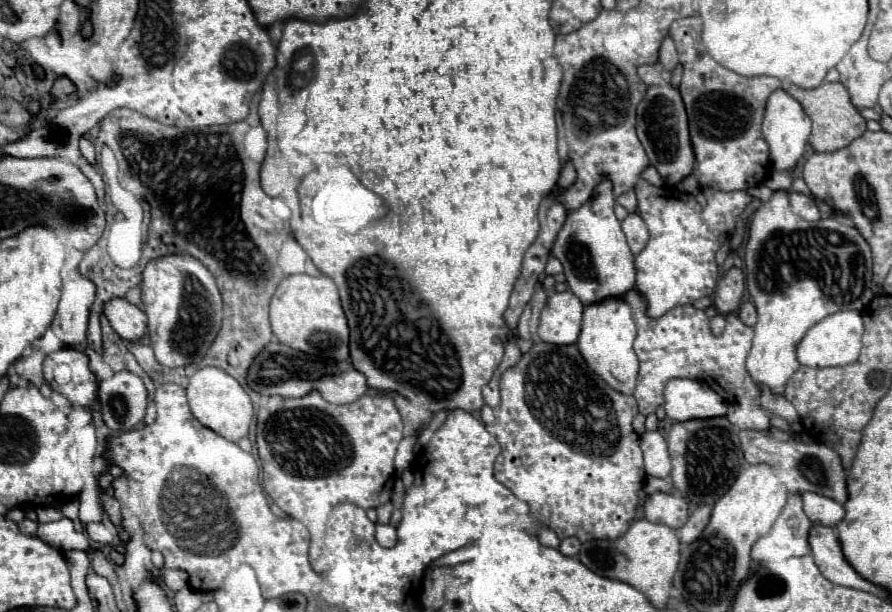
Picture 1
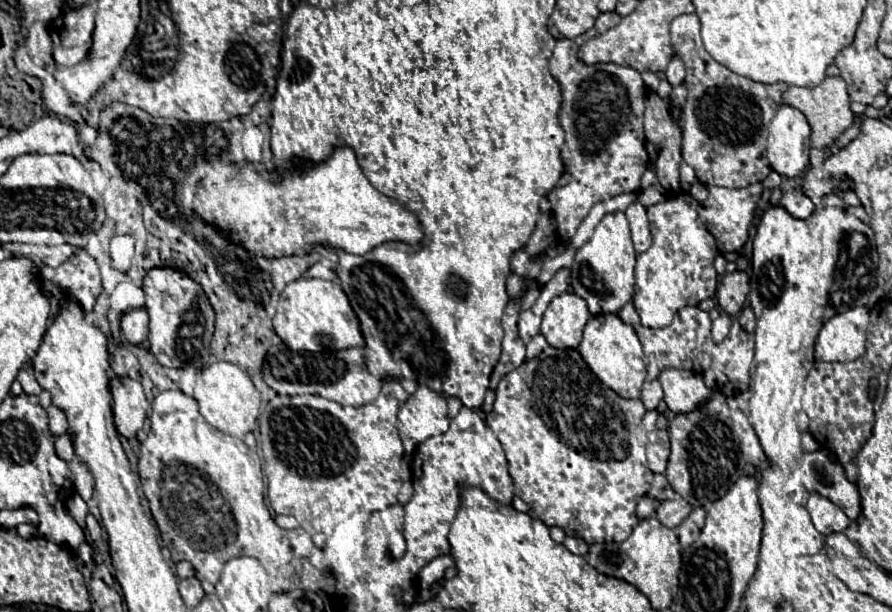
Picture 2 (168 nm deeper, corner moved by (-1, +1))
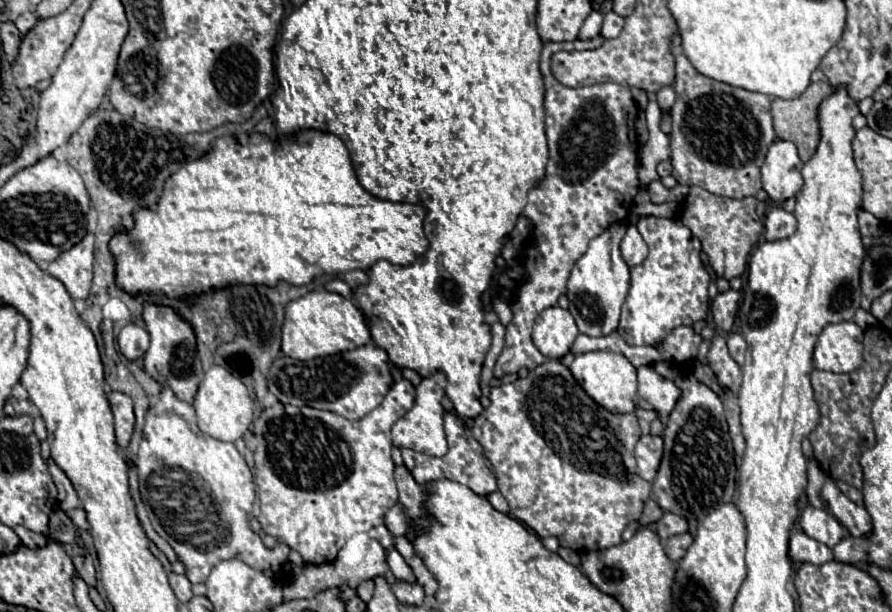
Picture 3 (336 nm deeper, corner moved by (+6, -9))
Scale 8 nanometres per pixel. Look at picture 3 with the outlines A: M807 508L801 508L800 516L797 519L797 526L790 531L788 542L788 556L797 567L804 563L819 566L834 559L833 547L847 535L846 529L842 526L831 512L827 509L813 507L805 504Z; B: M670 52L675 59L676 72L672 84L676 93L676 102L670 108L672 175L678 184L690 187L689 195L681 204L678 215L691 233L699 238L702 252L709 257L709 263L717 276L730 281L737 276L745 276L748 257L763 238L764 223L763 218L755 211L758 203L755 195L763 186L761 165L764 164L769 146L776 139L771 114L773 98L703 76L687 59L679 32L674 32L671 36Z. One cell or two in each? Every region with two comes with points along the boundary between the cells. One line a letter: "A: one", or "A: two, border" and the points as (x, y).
A: two, border (797, 526), (810, 537), (824, 543), (831, 549)
B: two, border (690, 187), (697, 185), (716, 195), (727, 197), (754, 197)

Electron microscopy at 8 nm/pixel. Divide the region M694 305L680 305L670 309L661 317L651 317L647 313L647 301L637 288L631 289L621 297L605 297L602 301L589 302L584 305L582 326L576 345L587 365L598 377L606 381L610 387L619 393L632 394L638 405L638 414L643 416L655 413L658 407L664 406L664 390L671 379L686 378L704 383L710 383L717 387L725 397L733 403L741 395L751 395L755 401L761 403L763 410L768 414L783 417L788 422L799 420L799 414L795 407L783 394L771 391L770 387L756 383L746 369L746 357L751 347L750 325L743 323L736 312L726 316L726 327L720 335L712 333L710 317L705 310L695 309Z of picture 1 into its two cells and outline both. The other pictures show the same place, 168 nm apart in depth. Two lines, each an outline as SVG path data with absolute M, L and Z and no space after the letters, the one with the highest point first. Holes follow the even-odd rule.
M637 288L625 293L625 301L633 310L633 318L637 326L637 336L633 344L633 352L639 360L639 370L634 390L632 391L638 405L638 414L643 416L655 413L658 407L664 406L664 390L671 379L686 378L717 387L725 397L733 403L741 395L751 395L761 403L768 414L783 417L788 422L799 420L795 407L783 394L771 391L770 387L756 383L746 369L746 357L751 347L750 325L743 323L736 312L726 316L726 327L720 335L712 333L710 317L705 310L695 309L694 305L680 305L670 309L661 317L651 317L647 313L647 301Z
M624 296L605 297L602 301L584 305L583 312L581 331L576 341L583 359L615 391L632 394L638 376L639 360L633 352L637 326L629 303Z

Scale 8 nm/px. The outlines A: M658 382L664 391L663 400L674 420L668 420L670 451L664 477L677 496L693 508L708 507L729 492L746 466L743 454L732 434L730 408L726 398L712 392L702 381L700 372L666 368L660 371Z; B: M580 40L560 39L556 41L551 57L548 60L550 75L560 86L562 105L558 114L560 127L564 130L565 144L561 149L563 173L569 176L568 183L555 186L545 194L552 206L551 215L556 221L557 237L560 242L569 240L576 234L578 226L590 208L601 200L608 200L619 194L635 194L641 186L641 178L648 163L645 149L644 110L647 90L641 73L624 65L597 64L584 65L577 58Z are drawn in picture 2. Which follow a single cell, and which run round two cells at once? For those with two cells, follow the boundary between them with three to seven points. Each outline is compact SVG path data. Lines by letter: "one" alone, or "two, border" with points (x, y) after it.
A: two, border (711, 390), (705, 400), (696, 407), (684, 413), (680, 412), (673, 415)
B: one

